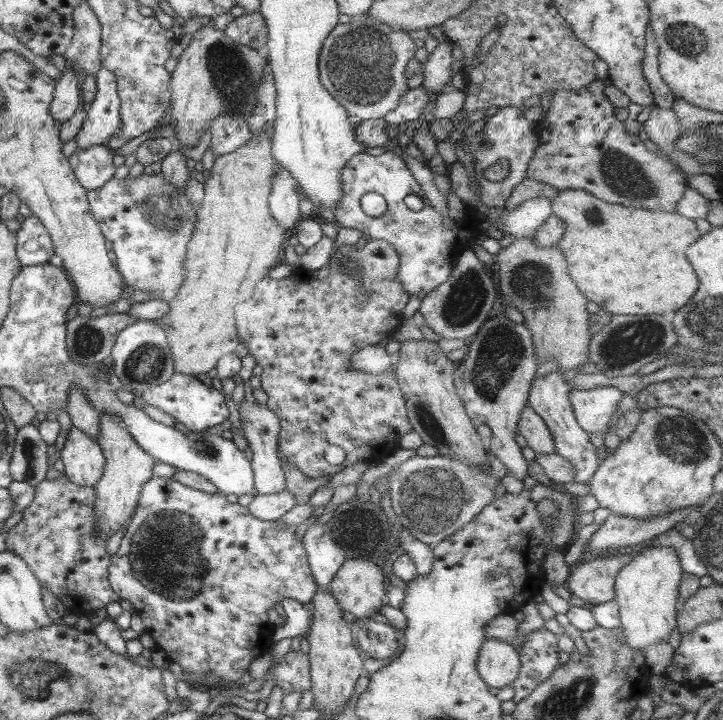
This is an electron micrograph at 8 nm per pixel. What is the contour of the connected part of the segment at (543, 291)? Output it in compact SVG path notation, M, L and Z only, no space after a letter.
M516 238L509 246L502 248L497 255L494 256L498 262L498 270L500 270L500 299L509 299L510 305L518 308L518 312L522 312L524 317L524 325L532 334L534 340L534 348L536 348L536 362L556 362L560 376L564 376L564 380L570 384L572 378L578 374L584 364L590 362L588 359L588 346L592 340L592 333L588 331L590 328L590 314L586 310L586 298L580 294L580 290L574 284L574 277L569 276L568 268L566 268L566 258L564 252L554 246L538 246L531 238Z

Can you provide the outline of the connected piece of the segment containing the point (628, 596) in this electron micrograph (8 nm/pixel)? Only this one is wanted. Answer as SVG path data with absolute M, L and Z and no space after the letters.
M646 547L634 554L630 564L626 564L616 576L614 602L618 604L621 628L630 648L638 648L645 654L648 646L668 642L670 633L677 627L676 607L680 605L678 597L684 565L672 547Z

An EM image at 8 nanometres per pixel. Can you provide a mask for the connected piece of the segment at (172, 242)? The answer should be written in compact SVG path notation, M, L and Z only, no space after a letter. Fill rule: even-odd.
M160 174L140 176L131 179L112 177L102 188L87 191L90 212L100 225L104 238L112 242L112 250L116 255L116 268L123 277L128 291L146 291L150 298L170 301L178 287L182 285L185 273L183 266L186 262L188 243L194 235L199 208L194 208L186 194L168 184L168 180Z

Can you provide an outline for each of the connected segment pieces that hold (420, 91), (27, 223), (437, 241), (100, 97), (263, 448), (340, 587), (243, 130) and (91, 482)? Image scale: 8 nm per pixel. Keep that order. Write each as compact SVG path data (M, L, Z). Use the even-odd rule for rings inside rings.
M423 85L408 89L400 98L400 104L392 112L386 114L386 122L404 126L412 120L416 120L424 112L424 107L428 105L428 99L430 99L430 92Z
M36 215L26 217L16 233L17 256L23 267L46 264L55 256L50 233Z
M387 150L378 156L367 152L356 154L342 168L340 181L344 196L334 210L338 226L356 228L374 240L382 239L392 244L400 261L397 282L404 287L408 296L416 295L423 299L434 287L446 282L461 252L470 248L469 238L476 238L480 234L482 220L478 206L460 200L458 194L452 191L447 196L448 216L442 216L424 196L404 158L393 151ZM366 192L378 192L386 199L387 208L382 216L368 216L362 212L360 198ZM408 194L419 195L424 200L424 208L419 211L409 209L404 203Z
M102 65L95 79L96 96L91 102L82 129L74 139L80 148L105 145L121 130L116 77Z
M245 398L240 403L238 412L242 422L244 436L248 441L248 446L250 446L253 451L251 468L254 473L255 490L257 494L278 494L279 492L287 490L285 474L281 468L280 457L278 457L278 439L280 429L282 429L278 416L276 416L270 408L258 404L257 401L249 402Z
M347 559L343 562L340 570L336 572L329 590L334 594L337 604L342 611L353 614L361 622L380 614L382 601L386 594L386 585L383 584L384 576L382 567L374 561Z
M219 115L210 120L210 132L212 133L212 149L215 155L228 154L242 147L253 138L250 126L244 118Z
M72 425L66 436L60 459L71 484L95 487L103 476L106 460L99 442L76 426Z

